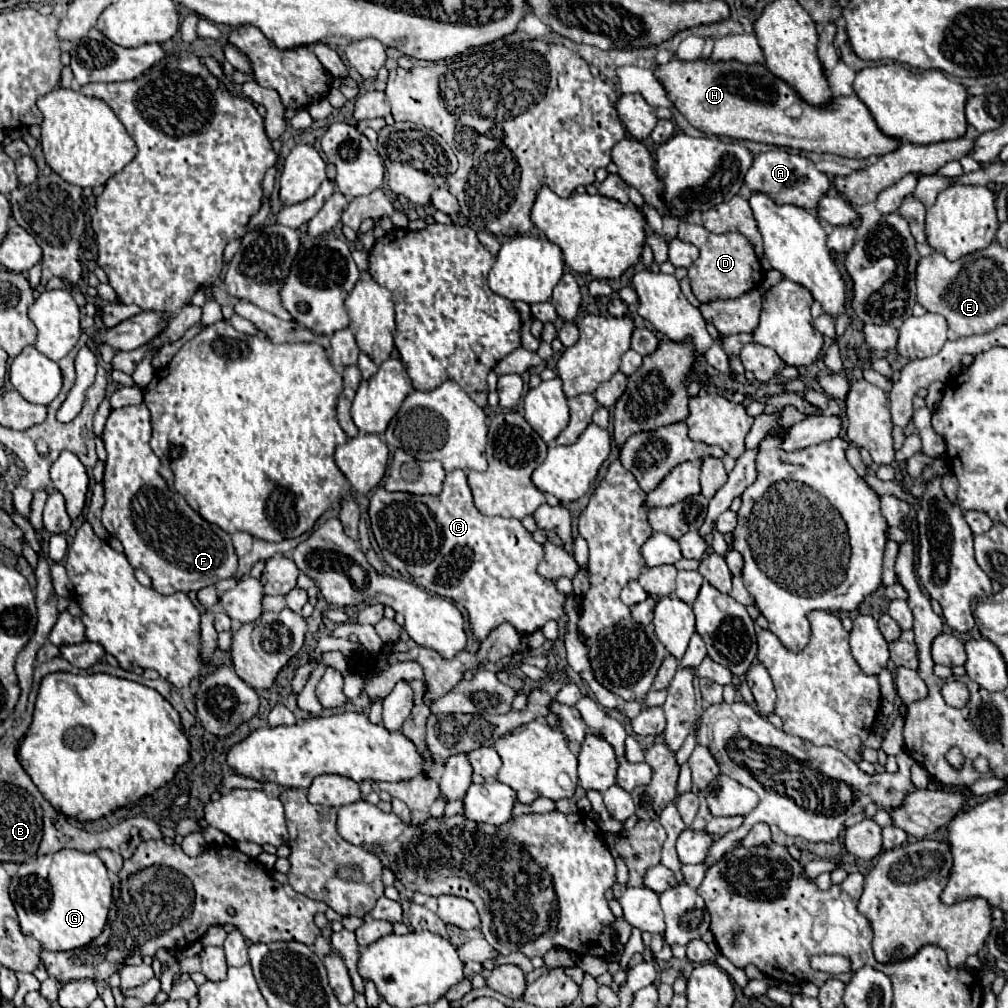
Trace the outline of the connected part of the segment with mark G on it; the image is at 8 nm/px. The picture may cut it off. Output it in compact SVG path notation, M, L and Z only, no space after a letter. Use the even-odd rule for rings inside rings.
M61 849L53 855L45 885L31 885L27 883L27 873L15 873L11 879L9 895L25 935L35 937L49 951L69 951L87 945L87 941L93 941L103 931L111 907L111 881L107 867L95 853ZM55 873L67 873L67 889L59 889L61 879L53 877L61 875ZM77 873L83 873L83 883Z

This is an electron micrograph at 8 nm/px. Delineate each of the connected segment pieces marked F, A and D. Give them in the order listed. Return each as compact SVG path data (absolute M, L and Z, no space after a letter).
M145 403L111 411L103 431L103 443L107 449L105 477L101 481L105 487L105 505L103 505L105 529L121 541L127 561L135 569L143 569L151 577L153 589L161 595L171 595L177 591L183 593L199 591L207 585L215 585L221 579L233 577L237 571L237 555L231 545L231 537L217 525L207 523L197 511L193 511L187 505L183 495L179 495L175 489L167 485L161 461L151 451L149 439L151 439L151 421Z
M771 149L767 153L755 155L751 169L747 171L745 183L751 191L763 191L777 203L791 203L803 209L817 209L819 199L829 191L831 181L825 173L821 173L809 159L801 155L787 153L783 149Z
M689 221L679 223L681 241L689 241L699 249L699 259L689 267L689 279L693 295L705 303L711 299L737 299L743 293L759 287L765 279L765 271L759 263L759 257L753 251L753 245L741 233L725 233L715 235L707 231L703 225L691 225Z

